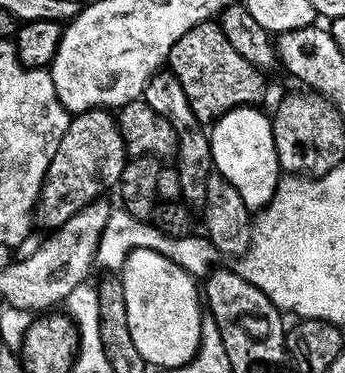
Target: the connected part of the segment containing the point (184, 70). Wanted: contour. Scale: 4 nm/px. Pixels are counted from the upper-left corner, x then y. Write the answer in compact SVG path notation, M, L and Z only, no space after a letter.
M217 21L198 22L176 44L172 44L172 52L168 59L169 73L180 80L184 88L184 96L188 96L188 104L192 112L196 112L196 120L204 124L213 124L221 114L235 106L253 106L261 103L266 94L267 75L257 70L224 36L221 25Z

